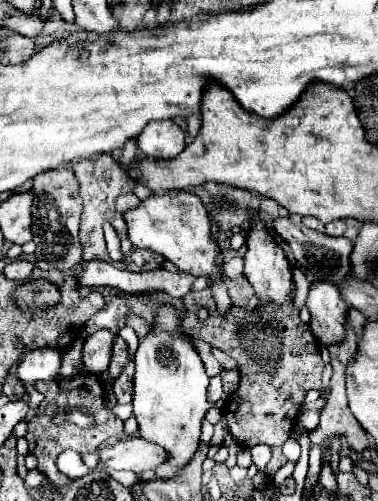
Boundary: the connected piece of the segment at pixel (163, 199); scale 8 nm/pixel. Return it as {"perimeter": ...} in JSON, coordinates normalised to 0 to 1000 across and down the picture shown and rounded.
{"perimeter":[[[452,379],[421,391],[410,387],[378,399],[362,415],[325,427],[325,435],[341,455],[341,479],[357,491],[431,507],[484,543],[553,555],[553,579],[585,631],[595,631],[616,615],[611,591],[601,587],[601,575],[585,563],[590,523],[574,523],[585,495],[558,479],[558,439],[548,431],[548,415],[537,411],[521,387],[489,379]]]}

